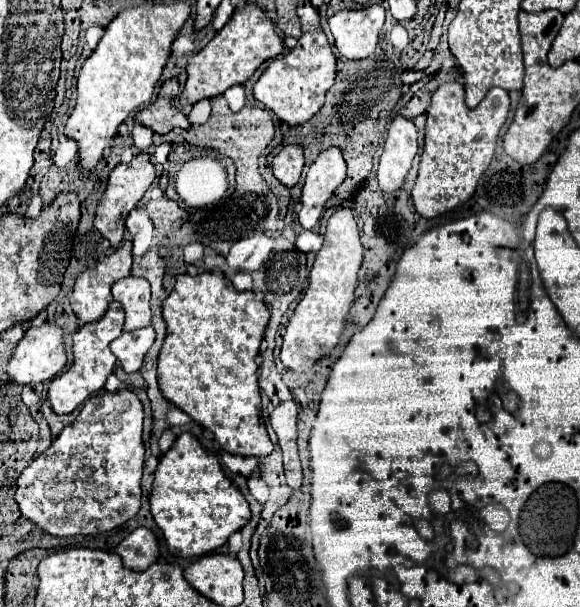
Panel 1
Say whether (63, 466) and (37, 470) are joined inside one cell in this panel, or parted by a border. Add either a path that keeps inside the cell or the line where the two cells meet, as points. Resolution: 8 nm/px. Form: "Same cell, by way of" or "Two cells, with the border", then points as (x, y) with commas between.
Same cell, by way of (52, 472)

